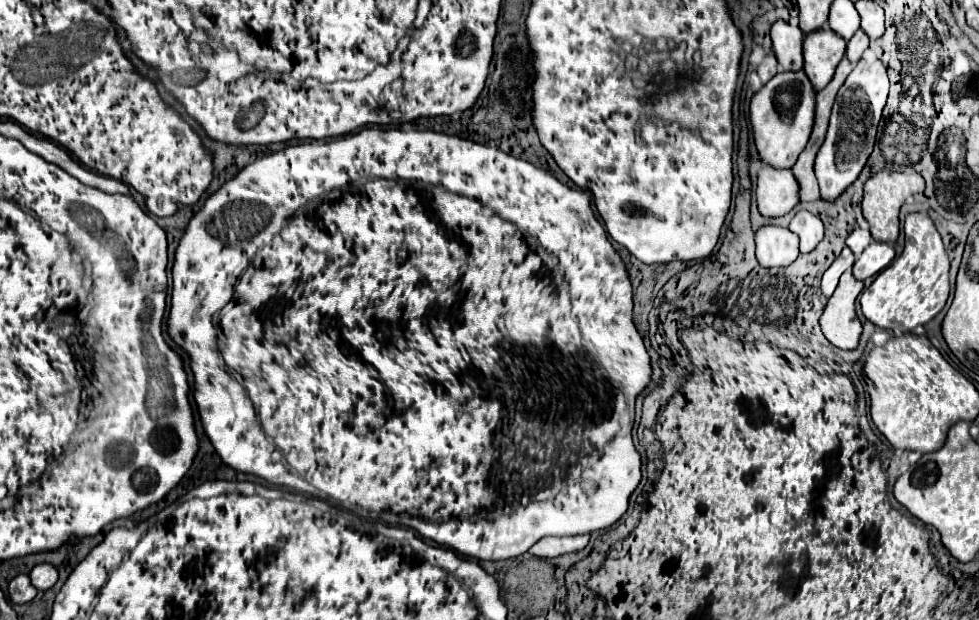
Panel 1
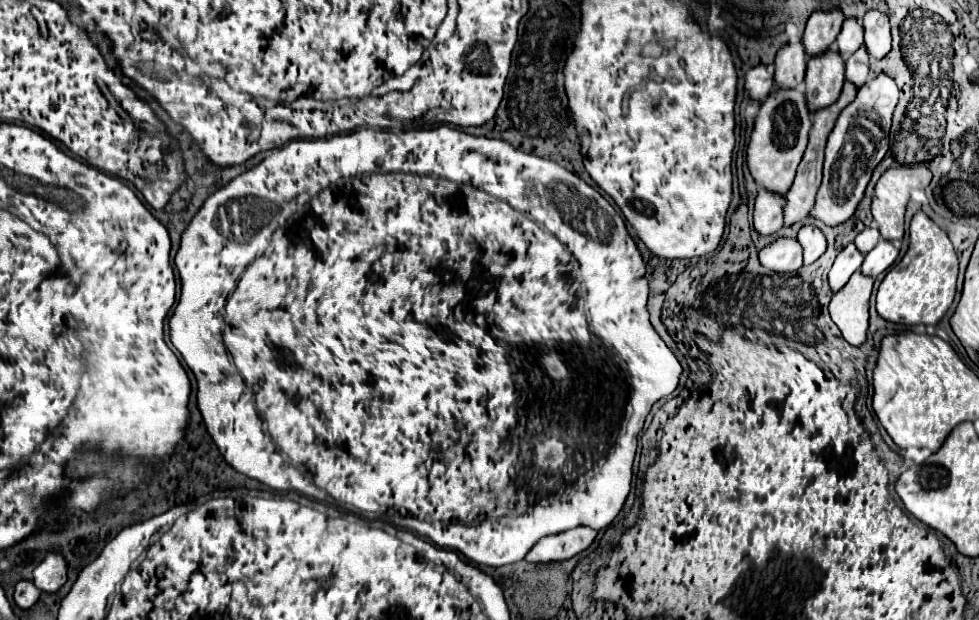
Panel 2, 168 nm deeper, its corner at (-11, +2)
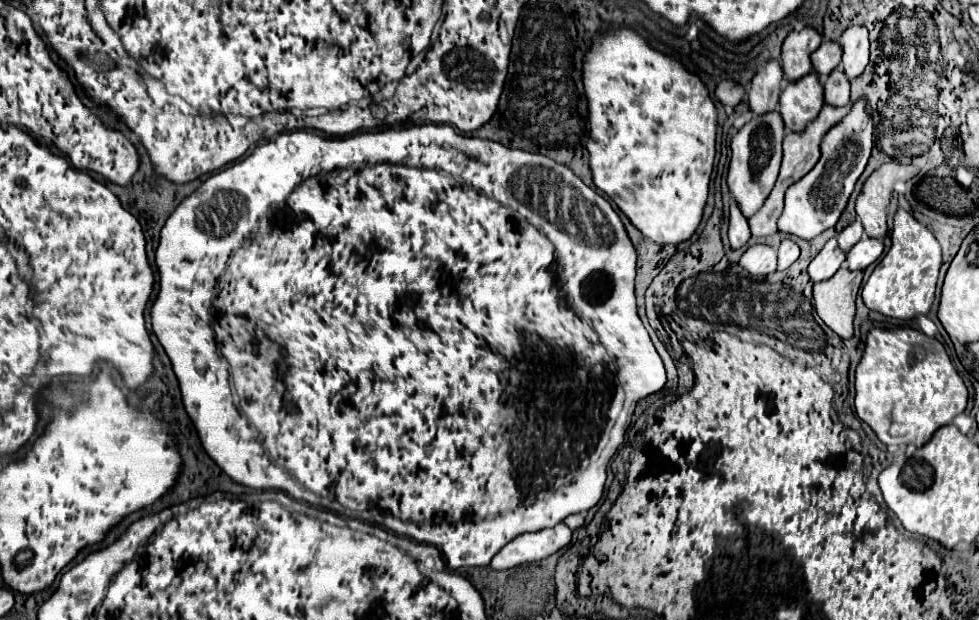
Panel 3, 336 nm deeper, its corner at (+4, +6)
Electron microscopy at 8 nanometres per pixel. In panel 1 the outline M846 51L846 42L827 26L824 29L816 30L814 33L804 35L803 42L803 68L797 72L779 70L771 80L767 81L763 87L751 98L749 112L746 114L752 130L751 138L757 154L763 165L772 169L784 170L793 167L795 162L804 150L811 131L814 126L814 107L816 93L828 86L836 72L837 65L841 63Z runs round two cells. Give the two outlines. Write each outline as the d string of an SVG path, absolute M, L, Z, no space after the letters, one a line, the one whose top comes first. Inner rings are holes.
M827 26L804 35L803 68L814 93L828 86L846 51L846 42Z
M779 70L751 98L746 114L752 130L751 138L763 165L784 170L793 167L804 150L814 126L816 93L805 72Z

